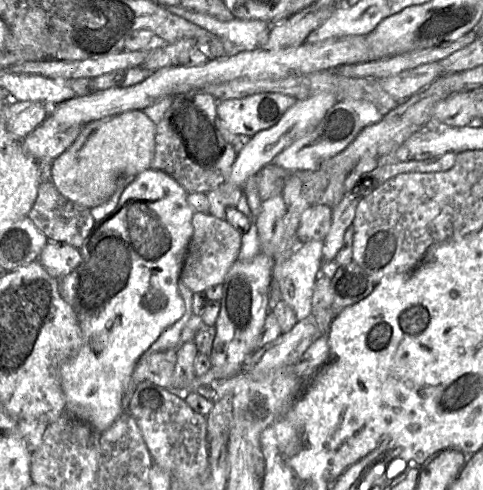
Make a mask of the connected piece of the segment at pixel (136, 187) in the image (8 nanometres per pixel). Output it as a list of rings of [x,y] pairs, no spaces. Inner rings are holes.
[[[148,168],[139,173],[122,191],[115,209],[102,220],[96,222],[89,237],[81,247],[81,262],[67,276],[61,278],[61,294],[72,307],[81,331],[81,346],[77,353],[61,368],[61,385],[66,399],[66,410],[71,414],[87,421],[96,434],[107,430],[123,412],[122,399],[128,385],[131,384],[132,374],[140,357],[170,326],[174,325],[184,313],[183,300],[178,291],[178,281],[188,244],[193,234],[192,216],[194,210],[187,200],[188,193],[169,174],[164,171]]]

